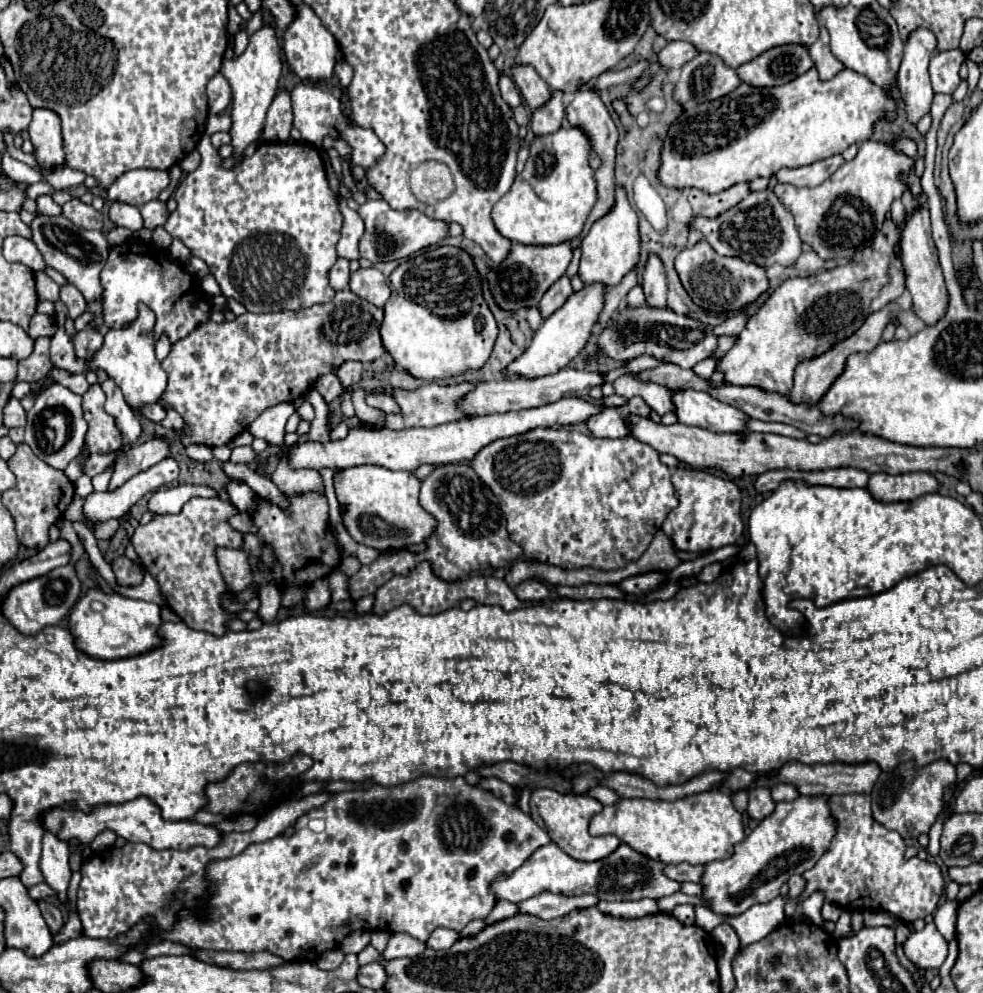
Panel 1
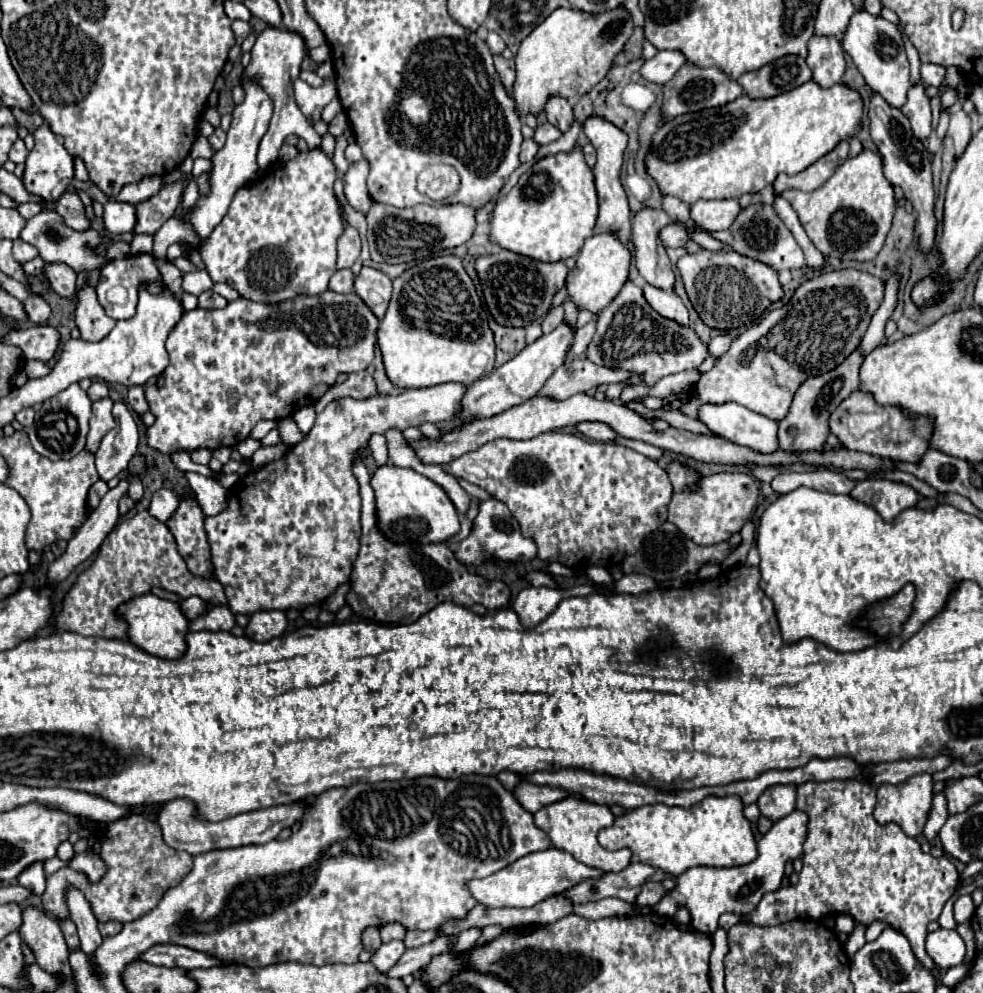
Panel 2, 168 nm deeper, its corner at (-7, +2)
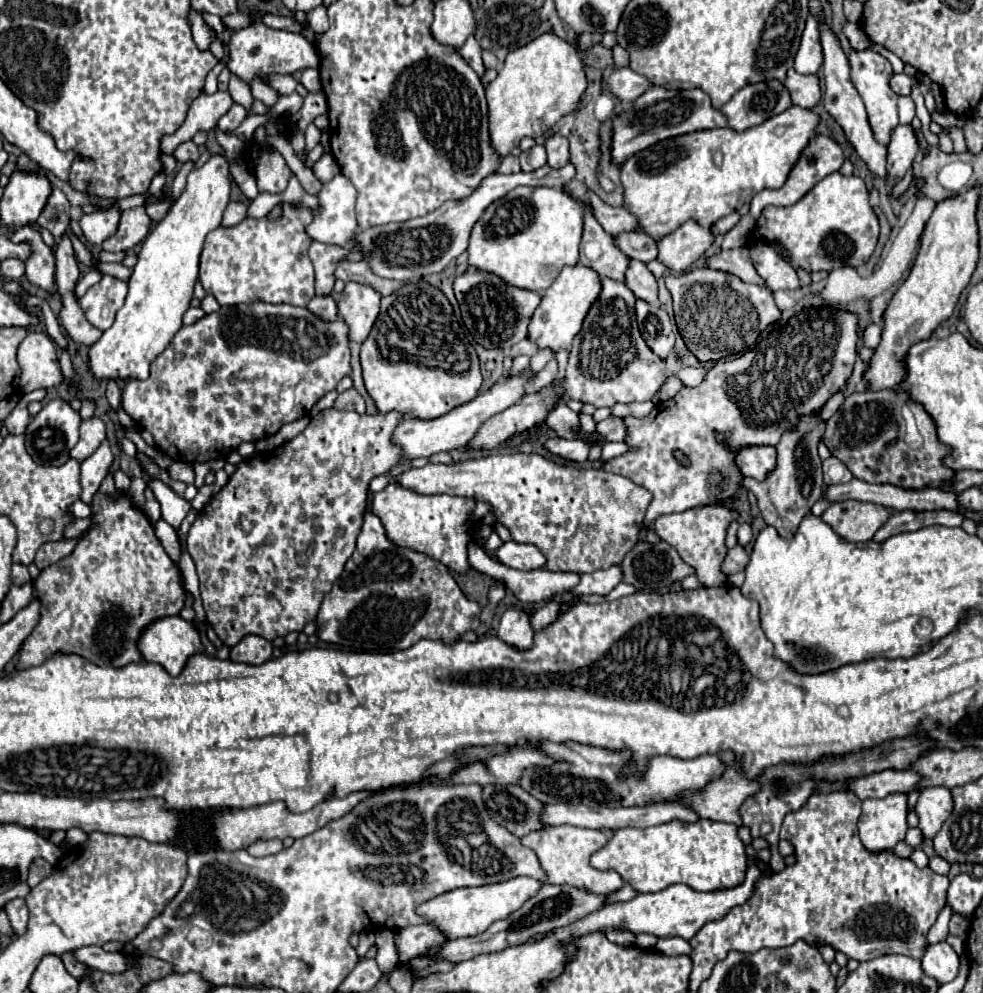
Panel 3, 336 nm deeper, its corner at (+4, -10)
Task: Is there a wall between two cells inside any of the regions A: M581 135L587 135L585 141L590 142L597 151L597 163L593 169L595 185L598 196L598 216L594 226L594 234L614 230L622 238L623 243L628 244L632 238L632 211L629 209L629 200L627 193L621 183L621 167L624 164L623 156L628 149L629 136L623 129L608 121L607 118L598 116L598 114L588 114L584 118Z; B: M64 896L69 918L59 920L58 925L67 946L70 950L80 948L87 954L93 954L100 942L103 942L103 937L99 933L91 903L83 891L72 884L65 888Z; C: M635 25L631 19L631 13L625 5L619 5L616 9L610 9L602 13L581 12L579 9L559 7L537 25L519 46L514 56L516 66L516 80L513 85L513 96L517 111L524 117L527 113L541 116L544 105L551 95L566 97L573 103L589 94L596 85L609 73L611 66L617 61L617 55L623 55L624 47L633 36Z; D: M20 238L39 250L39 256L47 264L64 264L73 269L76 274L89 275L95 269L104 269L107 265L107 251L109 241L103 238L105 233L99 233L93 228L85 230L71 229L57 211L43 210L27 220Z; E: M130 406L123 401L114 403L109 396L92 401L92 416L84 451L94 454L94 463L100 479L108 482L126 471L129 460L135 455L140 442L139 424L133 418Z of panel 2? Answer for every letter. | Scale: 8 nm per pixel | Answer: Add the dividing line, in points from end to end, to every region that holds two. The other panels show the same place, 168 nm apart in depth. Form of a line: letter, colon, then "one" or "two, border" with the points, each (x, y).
A: one
B: two, border (69, 917), (75, 925), (80, 947)
C: one
D: one
E: two, border (113, 401), (111, 414), (115, 422), (114, 427), (100, 441), (98, 448), (93, 453)

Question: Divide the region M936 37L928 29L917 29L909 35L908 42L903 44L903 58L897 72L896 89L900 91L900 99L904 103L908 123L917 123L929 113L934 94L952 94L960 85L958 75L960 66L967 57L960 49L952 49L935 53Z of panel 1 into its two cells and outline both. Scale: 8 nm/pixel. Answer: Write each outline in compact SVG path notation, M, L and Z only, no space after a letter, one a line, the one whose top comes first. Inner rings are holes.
M924 28L917 29L917 31L911 33L908 42L903 44L903 58L897 72L896 89L900 91L900 99L906 105L906 119L912 125L917 125L920 119L926 113L929 113L934 98L935 93L932 90L928 64L930 58L935 55L935 50L936 37L932 34L932 31Z
M960 49L935 53L930 58L928 72L935 94L952 94L956 91L961 82L958 72L966 59Z

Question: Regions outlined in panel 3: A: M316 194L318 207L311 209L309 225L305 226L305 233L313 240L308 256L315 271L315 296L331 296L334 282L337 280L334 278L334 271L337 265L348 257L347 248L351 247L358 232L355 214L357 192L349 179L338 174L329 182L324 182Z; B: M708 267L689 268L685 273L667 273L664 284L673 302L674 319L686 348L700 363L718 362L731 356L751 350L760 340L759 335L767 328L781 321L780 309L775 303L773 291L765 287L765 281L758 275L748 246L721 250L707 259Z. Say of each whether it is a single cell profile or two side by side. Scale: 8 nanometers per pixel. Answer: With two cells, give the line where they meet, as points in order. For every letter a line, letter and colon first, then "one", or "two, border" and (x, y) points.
A: two, border (313, 241), (318, 240), (329, 244), (338, 244), (346, 248)
B: two, border (707, 267), (730, 272), (746, 282), (760, 284), (764, 287)

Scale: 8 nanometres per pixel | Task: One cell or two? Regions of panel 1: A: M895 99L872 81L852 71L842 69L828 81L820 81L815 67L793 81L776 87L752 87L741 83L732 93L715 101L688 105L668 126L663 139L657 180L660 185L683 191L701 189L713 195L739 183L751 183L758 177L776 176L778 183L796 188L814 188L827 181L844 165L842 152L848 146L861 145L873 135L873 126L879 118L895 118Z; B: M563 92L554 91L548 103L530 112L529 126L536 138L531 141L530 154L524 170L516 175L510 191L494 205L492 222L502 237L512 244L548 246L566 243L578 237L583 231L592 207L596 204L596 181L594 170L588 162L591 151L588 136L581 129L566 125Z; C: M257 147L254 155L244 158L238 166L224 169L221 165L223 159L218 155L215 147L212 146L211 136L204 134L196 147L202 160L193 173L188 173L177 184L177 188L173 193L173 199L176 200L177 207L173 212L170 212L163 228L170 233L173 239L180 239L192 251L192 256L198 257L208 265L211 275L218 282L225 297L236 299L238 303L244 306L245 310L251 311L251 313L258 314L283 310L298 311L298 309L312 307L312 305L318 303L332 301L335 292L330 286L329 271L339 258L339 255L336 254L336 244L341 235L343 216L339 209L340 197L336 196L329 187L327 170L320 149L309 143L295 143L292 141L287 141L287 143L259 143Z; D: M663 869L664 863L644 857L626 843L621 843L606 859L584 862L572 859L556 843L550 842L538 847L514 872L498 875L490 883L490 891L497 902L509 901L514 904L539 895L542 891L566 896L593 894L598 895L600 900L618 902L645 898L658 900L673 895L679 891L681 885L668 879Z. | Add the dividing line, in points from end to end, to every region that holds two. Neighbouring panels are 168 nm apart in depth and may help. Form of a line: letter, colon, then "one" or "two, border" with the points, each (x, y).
A: two, border (840, 154), (832, 154), (803, 166), (782, 167), (774, 174)
B: two, border (564, 125), (549, 134), (536, 136)
C: one
D: one

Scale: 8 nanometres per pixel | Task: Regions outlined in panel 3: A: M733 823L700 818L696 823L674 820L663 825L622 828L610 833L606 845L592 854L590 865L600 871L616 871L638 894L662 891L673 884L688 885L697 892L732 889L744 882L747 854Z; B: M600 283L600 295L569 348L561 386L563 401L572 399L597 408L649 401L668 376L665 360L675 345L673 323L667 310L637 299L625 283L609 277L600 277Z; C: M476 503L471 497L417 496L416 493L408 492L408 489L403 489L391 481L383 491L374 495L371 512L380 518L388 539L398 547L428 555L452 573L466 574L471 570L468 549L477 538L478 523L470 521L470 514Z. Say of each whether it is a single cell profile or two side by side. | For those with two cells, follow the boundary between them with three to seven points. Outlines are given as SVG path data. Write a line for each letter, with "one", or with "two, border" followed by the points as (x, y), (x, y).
A: one
B: two, border (637, 299), (634, 303), (634, 313), (639, 333), (644, 343), (664, 360)
C: one

